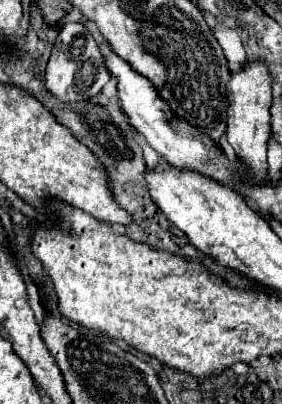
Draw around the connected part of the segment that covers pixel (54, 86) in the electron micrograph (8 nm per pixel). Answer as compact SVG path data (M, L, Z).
M64 23L52 47L52 55L46 67L46 87L60 101L74 103L98 95L108 81L110 81L110 73L104 65L104 57L92 33L88 33L88 29L82 23Z

